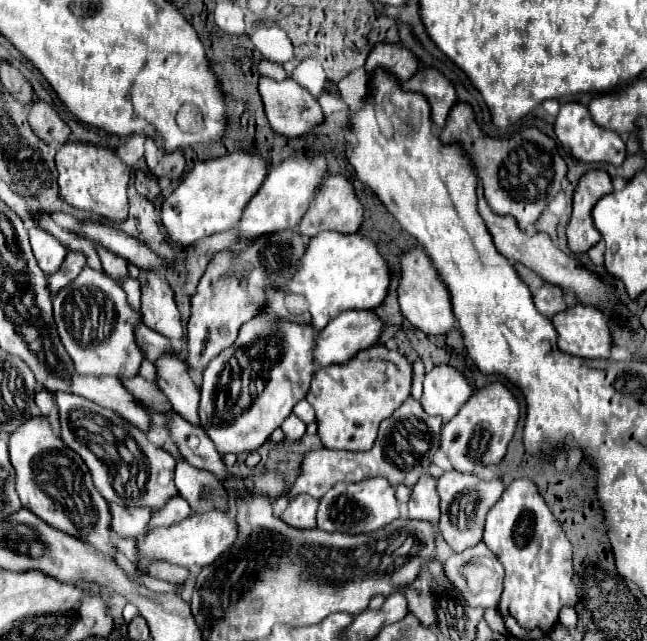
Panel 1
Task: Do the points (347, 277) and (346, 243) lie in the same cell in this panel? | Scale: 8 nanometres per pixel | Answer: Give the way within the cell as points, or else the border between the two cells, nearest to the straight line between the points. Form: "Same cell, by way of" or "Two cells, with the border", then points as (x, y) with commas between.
Same cell, by way of (342, 262)

